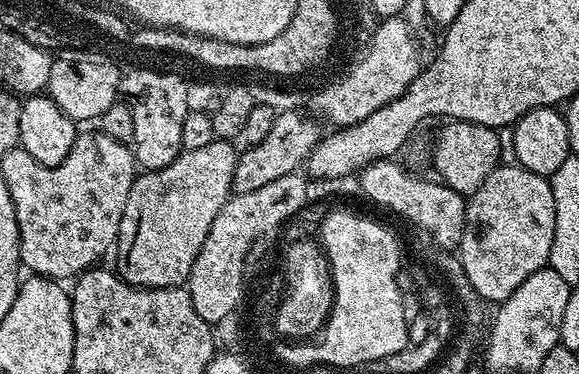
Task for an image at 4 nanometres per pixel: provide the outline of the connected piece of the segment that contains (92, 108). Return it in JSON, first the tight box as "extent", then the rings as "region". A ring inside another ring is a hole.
{"extent":[45,46,120,122],"region":[[[78,46],[65,48],[51,61],[45,92],[70,120],[95,122],[105,114],[105,110],[109,110],[109,106],[117,103],[115,73],[120,69],[120,65],[107,56],[98,56],[95,52],[82,52]]]}

